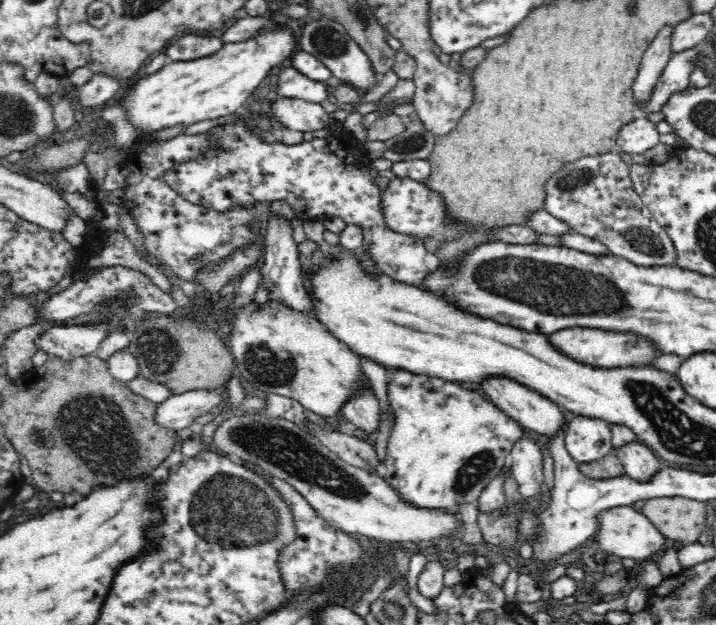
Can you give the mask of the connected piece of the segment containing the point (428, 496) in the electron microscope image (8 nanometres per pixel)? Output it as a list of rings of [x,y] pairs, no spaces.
[[[386,369],[386,373],[388,401],[394,417],[384,461],[386,472],[382,478],[400,491],[402,499],[422,508],[440,508],[454,513],[458,503],[478,500],[490,480],[509,463],[514,444],[525,438],[526,430],[479,391],[402,369]]]

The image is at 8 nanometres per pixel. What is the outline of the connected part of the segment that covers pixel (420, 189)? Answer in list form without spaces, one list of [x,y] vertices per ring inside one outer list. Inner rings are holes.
[[[410,177],[391,178],[383,188],[381,200],[381,213],[383,214],[384,228],[389,228],[392,232],[405,234],[406,236],[416,236],[422,240],[424,238],[439,238],[443,242],[450,240],[460,240],[460,238],[472,232],[472,225],[468,227],[466,223],[454,219],[448,213],[446,199],[442,194],[436,193],[426,187],[425,182],[416,182]]]

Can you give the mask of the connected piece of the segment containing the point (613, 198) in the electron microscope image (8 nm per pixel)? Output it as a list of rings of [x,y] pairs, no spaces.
[[[619,150],[568,161],[546,180],[544,190],[543,209],[548,214],[565,222],[574,233],[599,240],[608,253],[642,267],[673,264],[673,242],[635,192],[630,166],[624,162]]]

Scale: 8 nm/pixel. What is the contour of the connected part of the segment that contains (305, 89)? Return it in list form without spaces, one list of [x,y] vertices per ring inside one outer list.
[[[288,64],[281,70],[274,89],[276,93],[273,97],[297,98],[313,103],[322,102],[328,96],[326,82],[310,80]]]

